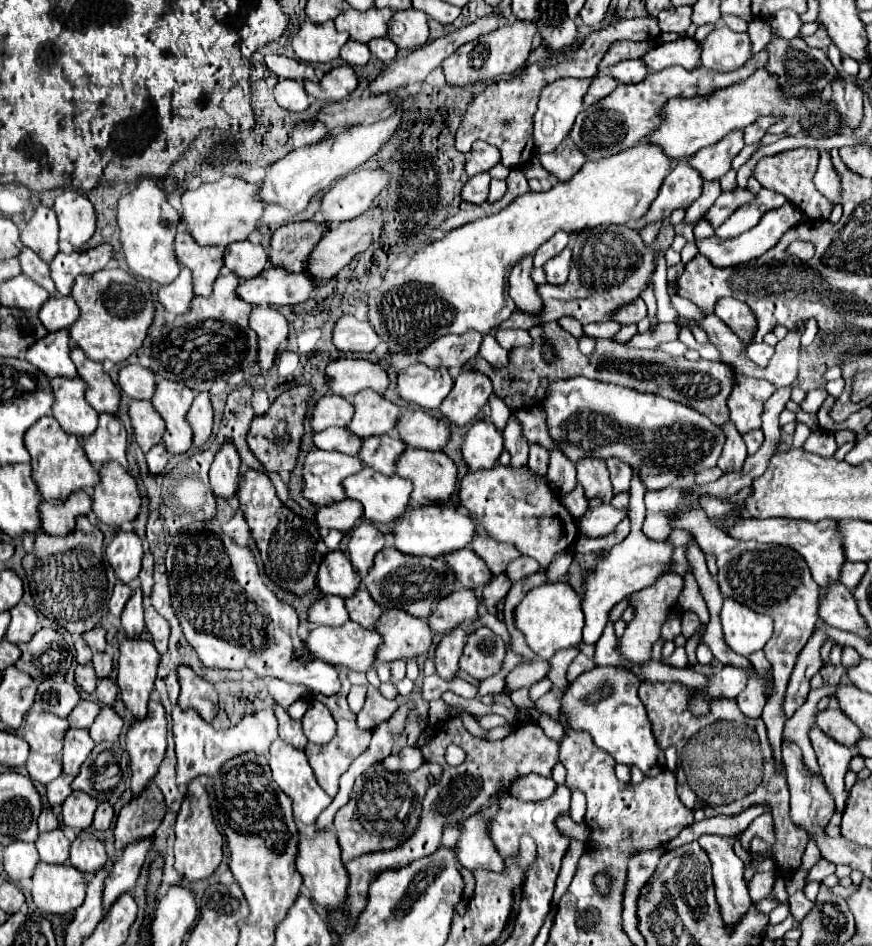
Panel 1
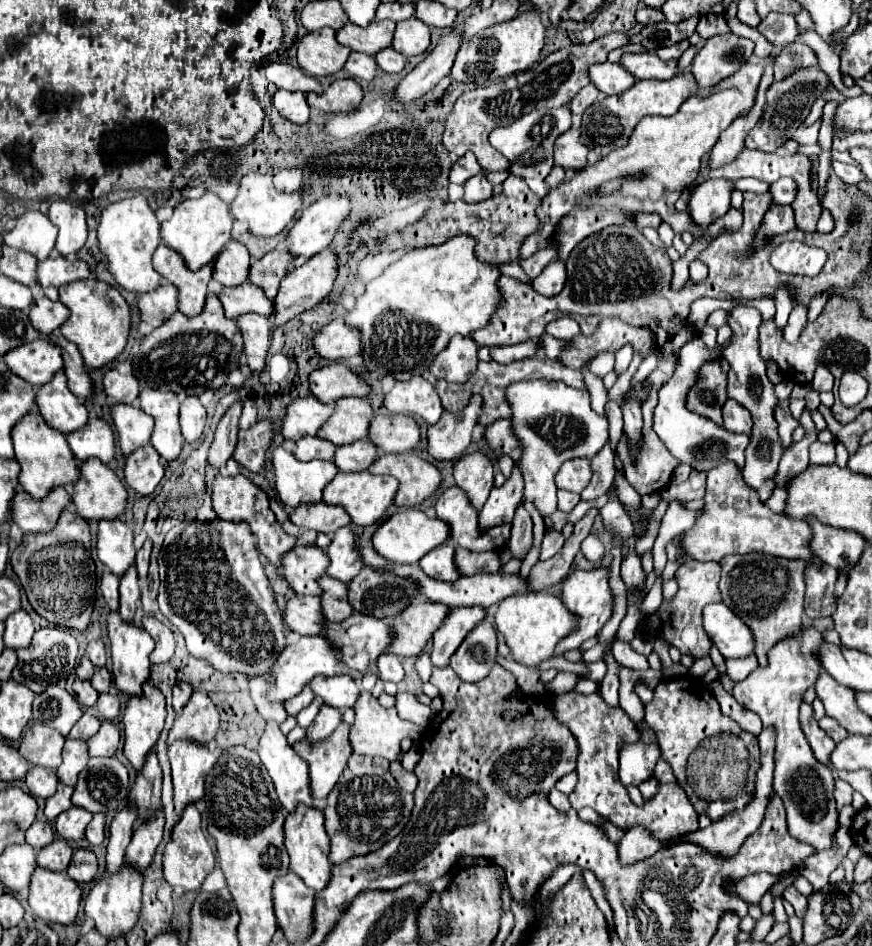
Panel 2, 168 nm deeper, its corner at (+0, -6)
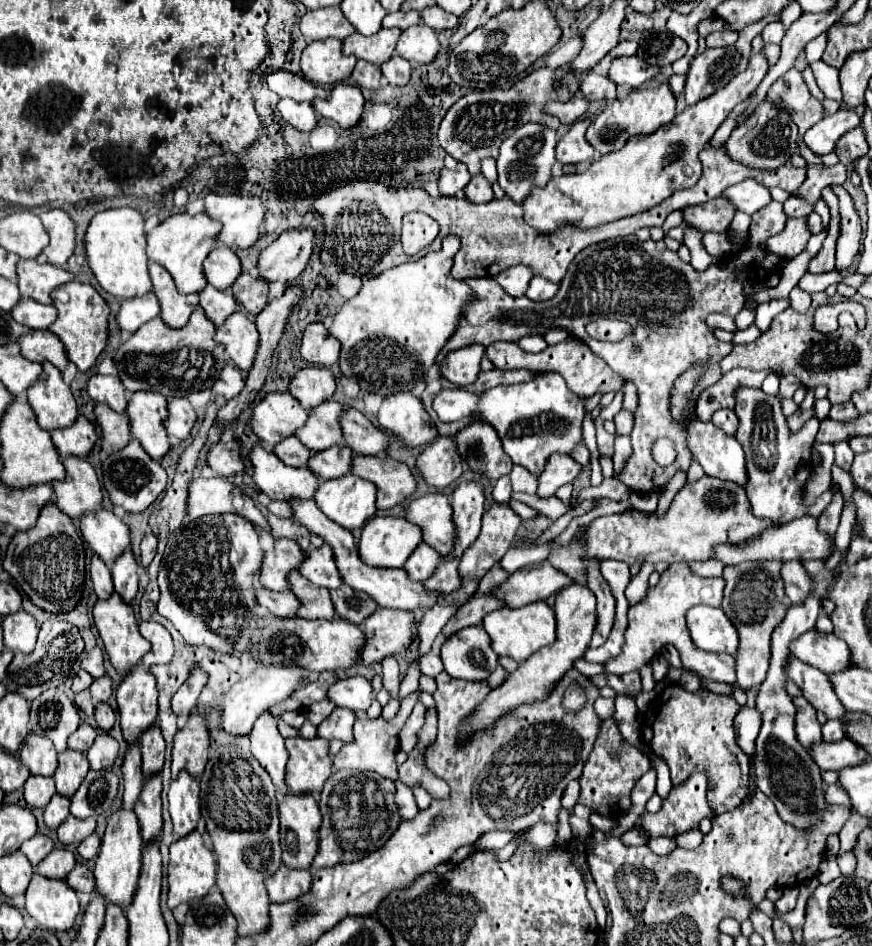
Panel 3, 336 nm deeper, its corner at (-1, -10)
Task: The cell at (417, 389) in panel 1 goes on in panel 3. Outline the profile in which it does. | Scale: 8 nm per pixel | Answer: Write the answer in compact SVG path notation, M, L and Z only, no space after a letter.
M398 392L384 398L378 410L378 422L384 430L412 446L428 444L438 436L424 404L412 392Z

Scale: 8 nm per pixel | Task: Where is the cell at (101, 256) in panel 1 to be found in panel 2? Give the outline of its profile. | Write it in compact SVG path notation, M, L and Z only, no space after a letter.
M63 256L47 258L37 264L37 284L43 288L45 296L53 302L59 300L59 286L73 280L89 278L89 266L81 260L67 260Z

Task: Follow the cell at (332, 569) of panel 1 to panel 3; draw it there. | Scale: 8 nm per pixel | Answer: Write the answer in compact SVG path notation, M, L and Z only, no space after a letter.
M276 540L274 550L264 554L260 584L274 592L290 592L288 574L298 570L306 560L306 552L294 540Z

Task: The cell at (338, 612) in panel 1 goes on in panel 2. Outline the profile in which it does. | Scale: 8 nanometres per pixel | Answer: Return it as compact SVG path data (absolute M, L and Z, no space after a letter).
M293 596L283 610L283 622L297 634L317 636L325 618L319 596Z

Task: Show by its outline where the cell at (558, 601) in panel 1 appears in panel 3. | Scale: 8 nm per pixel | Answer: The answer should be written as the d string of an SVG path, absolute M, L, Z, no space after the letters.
M532 602L522 608L498 608L484 618L484 628L492 638L492 648L500 656L510 656L516 662L524 662L534 652L544 646L554 644L556 640L556 616L546 602Z

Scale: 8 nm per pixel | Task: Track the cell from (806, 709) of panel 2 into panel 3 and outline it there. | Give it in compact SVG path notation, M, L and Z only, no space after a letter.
M802 696L794 698L794 704L798 708L798 718L796 718L796 736L798 742L804 748L812 748L814 744L822 742L822 726L816 720L816 710L810 706L810 702Z

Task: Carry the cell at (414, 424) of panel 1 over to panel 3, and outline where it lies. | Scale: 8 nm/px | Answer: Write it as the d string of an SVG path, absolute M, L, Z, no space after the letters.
M348 408L342 416L342 432L354 454L380 456L386 452L390 442L390 436L382 428L376 428L362 412L354 408Z

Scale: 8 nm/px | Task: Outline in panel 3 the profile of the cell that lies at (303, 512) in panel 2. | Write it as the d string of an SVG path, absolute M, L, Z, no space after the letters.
M270 502L268 504L268 510L280 518L288 518L288 520L294 520L294 512L290 510L292 506L288 502Z

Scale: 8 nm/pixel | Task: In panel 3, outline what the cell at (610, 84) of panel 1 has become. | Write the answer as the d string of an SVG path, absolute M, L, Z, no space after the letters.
M574 94L568 102L550 102L546 104L546 112L560 118L562 124L572 124L586 116L588 112L588 100L582 94Z

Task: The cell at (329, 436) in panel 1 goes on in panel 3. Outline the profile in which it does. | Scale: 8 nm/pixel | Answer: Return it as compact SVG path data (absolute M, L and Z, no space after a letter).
M294 436L294 438L286 438L286 442L280 442L274 450L274 454L278 454L278 458L286 464L286 466L306 466L312 452Z

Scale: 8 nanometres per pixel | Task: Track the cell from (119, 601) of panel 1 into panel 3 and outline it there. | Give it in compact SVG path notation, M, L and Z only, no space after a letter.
M92 558L92 566L90 566L90 574L92 574L92 584L94 584L94 592L100 600L110 598L114 594L114 584L112 584L112 572L110 568L98 558Z

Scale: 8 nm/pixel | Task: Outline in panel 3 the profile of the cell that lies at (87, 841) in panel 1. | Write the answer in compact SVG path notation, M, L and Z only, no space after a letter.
M76 864L74 870L68 874L66 882L76 892L92 892L94 890L94 874L86 864Z

